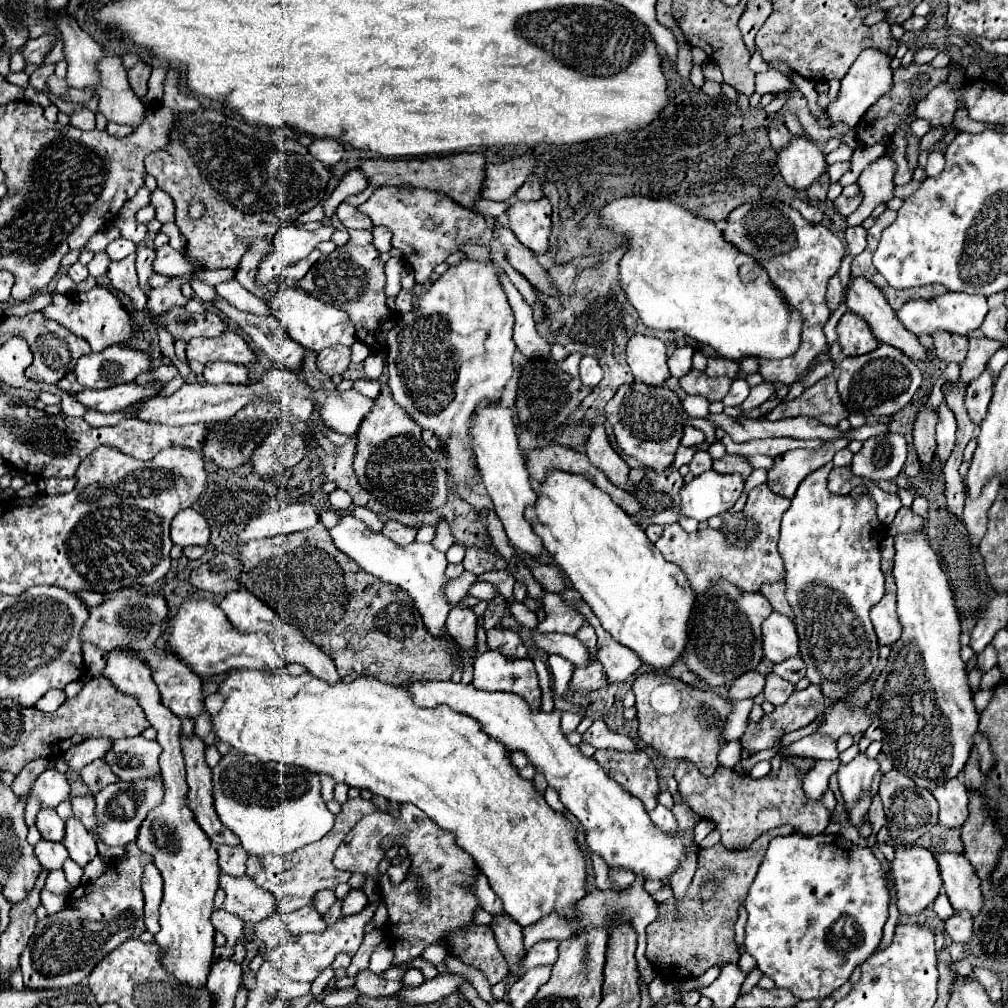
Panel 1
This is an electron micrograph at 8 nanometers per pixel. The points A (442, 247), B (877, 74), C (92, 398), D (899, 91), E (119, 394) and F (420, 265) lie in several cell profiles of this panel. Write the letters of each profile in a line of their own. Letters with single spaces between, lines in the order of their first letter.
A F
B
C E
D

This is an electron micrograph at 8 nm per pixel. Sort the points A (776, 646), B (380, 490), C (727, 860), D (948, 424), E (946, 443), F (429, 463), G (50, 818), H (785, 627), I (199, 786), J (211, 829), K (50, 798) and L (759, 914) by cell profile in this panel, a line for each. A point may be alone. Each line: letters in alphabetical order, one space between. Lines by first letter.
A H
B F
C
D E
G
I J
K
L

